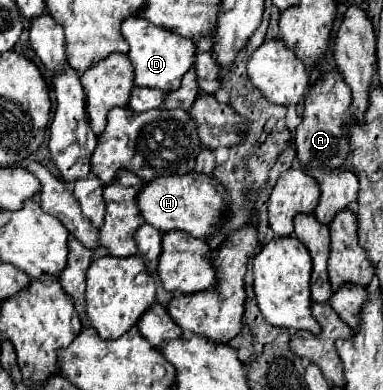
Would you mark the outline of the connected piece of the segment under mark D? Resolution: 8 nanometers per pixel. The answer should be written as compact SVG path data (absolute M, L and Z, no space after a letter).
M131 16L123 20L121 34L127 38L129 44L129 60L133 64L135 74L135 86L147 86L147 88L159 88L163 92L177 90L181 84L183 74L193 66L193 40L183 38L179 34L173 34L165 28L153 26L141 16Z

